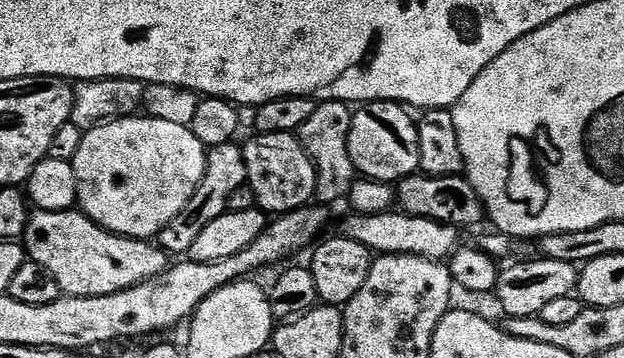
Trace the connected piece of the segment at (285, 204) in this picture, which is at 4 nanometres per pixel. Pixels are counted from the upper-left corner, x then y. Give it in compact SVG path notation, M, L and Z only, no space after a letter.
M262 132L254 137L254 140L244 141L243 151L245 179L254 192L256 207L266 214L296 212L306 207L317 189L317 168L300 139L292 132Z

